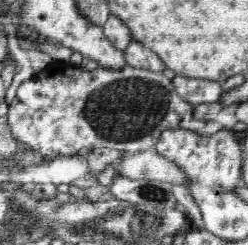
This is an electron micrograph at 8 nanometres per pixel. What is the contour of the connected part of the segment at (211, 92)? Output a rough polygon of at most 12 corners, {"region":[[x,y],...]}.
{"region":[[176,76],[177,93],[190,104],[215,103],[222,83]]}

